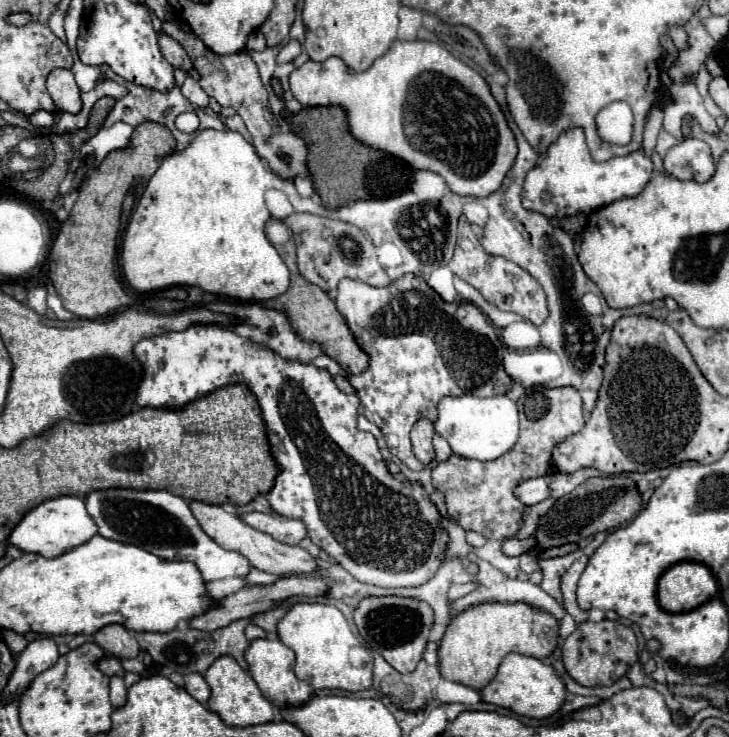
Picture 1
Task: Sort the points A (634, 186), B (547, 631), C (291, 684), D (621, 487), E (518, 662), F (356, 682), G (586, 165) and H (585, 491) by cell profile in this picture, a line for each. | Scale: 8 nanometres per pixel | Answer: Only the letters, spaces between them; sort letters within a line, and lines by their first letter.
A G
B
C
D H
E
F

